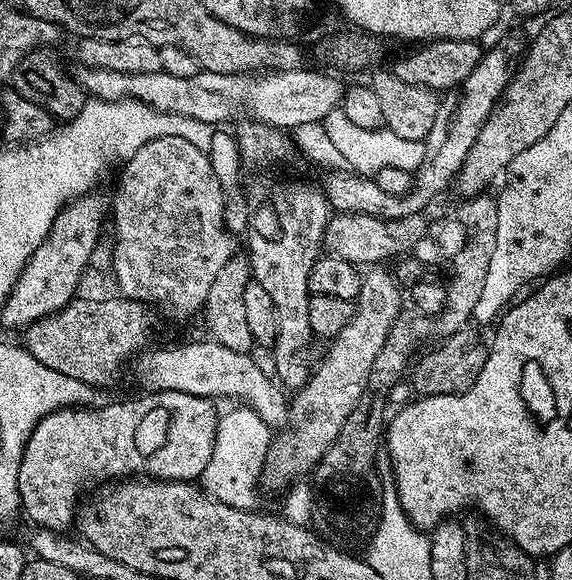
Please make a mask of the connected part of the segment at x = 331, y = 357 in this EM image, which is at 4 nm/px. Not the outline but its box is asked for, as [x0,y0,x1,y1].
[265,267,404,490]

